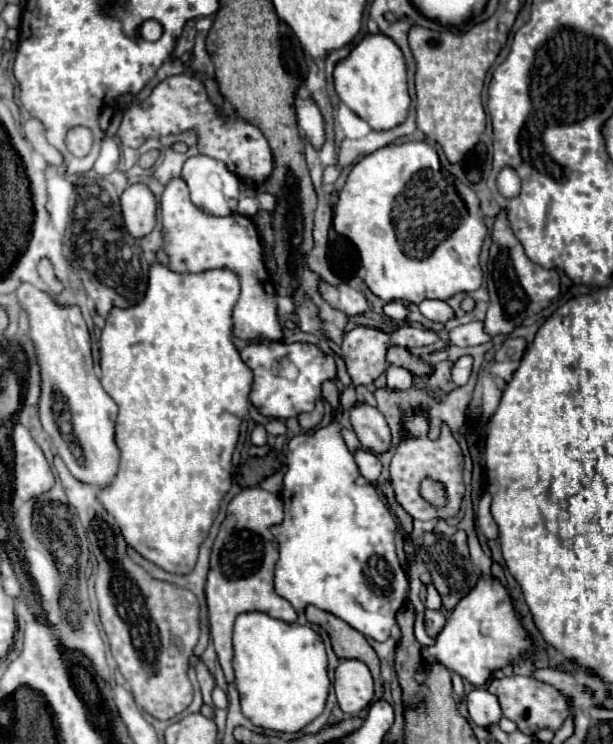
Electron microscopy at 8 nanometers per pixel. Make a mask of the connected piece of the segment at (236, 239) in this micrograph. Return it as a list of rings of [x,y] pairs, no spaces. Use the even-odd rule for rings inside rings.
[[[181,177],[171,179],[161,195],[161,237],[163,251],[167,255],[167,267],[175,273],[203,273],[211,269],[229,269],[239,275],[241,295],[233,309],[233,335],[239,339],[269,339],[279,341],[283,337],[277,321],[275,289],[263,263],[263,249],[255,223],[239,213],[229,217],[213,217],[201,213],[189,199],[189,187]]]

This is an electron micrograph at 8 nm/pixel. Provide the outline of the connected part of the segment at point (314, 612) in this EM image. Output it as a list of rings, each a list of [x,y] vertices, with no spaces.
[[[313,605],[307,607],[307,621],[321,625],[329,633],[333,651],[337,653],[339,659],[359,659],[369,667],[369,671],[373,673],[375,685],[377,685],[377,697],[381,697],[381,691],[379,691],[381,689],[379,657],[373,651],[373,647],[367,643],[365,635],[357,633],[357,629],[353,629],[351,625],[345,625],[345,621],[341,621],[333,613],[327,613],[327,611],[317,609]]]

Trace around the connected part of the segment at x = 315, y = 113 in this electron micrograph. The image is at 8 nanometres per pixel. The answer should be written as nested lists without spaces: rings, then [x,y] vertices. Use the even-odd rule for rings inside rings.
[[[297,97],[297,121],[299,121],[299,129],[305,137],[309,137],[309,141],[319,149],[325,133],[323,133],[323,119],[321,113],[317,109],[317,105],[307,99],[307,97]]]

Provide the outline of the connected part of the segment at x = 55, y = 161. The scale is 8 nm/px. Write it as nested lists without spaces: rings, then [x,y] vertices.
[[[29,119],[29,121],[25,121],[23,129],[25,129],[25,137],[27,137],[27,141],[29,141],[29,143],[31,143],[31,145],[45,157],[45,161],[47,161],[49,165],[59,167],[59,165],[63,163],[61,153],[57,153],[57,149],[45,139],[45,129],[43,129],[43,125],[41,125],[37,119]]]

